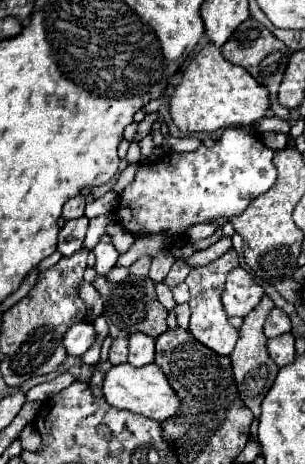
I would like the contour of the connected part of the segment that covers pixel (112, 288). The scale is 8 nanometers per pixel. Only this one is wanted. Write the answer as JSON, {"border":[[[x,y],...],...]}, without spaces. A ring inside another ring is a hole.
{"border":[[[96,276],[94,278],[94,288],[100,292],[102,300],[104,300],[104,312],[108,316],[108,320],[120,328],[122,332],[126,332],[128,336],[130,334],[136,334],[136,332],[144,332],[152,338],[158,338],[162,332],[168,330],[166,326],[166,308],[158,302],[156,298],[156,290],[154,290],[154,282],[150,278],[126,278],[124,282],[118,282],[118,284],[112,284],[112,282],[106,282],[102,276]]]}

